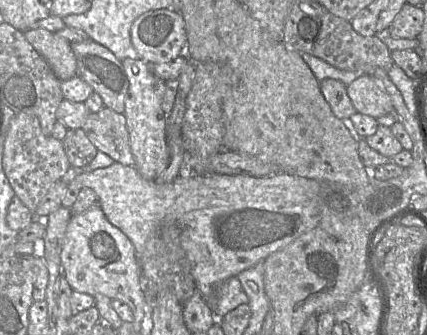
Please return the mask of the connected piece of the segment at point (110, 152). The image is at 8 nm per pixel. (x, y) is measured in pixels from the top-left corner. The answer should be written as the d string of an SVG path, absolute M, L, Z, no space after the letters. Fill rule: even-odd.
M103 107L97 113L88 115L82 129L98 151L117 163L135 166L124 114Z

